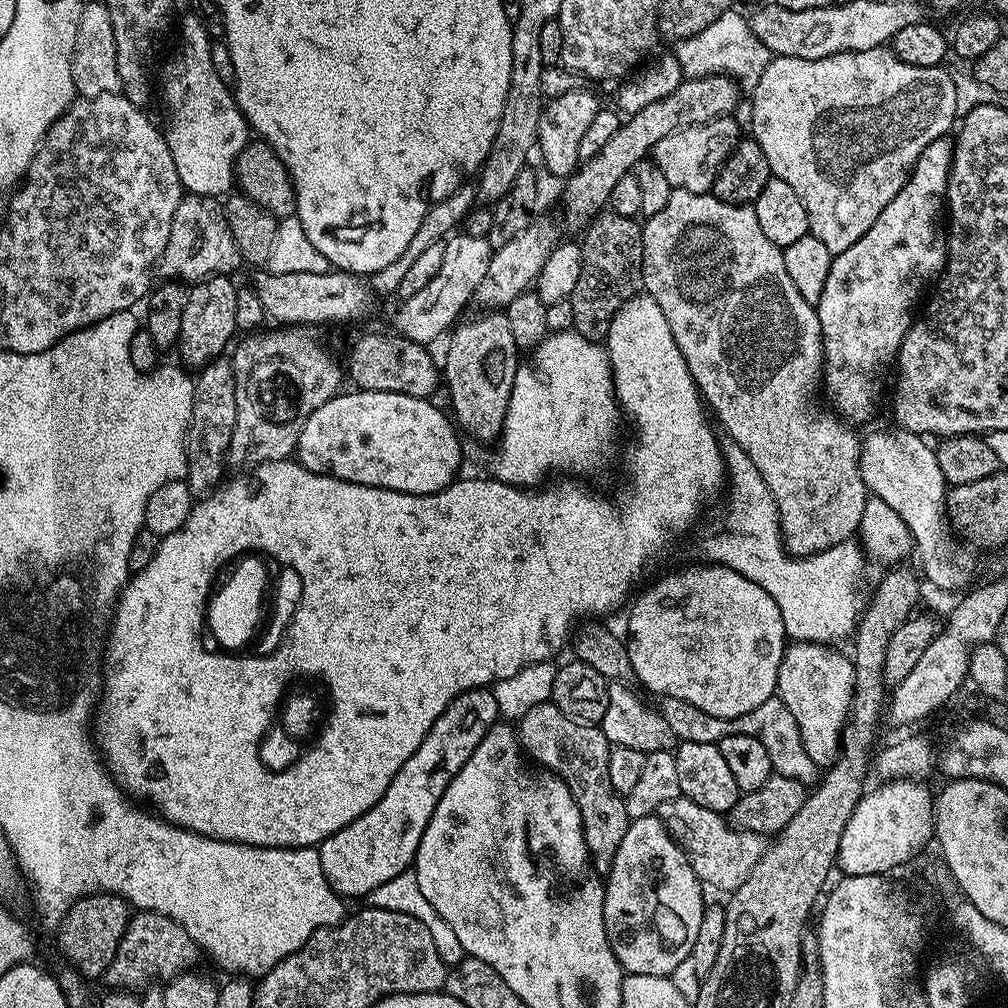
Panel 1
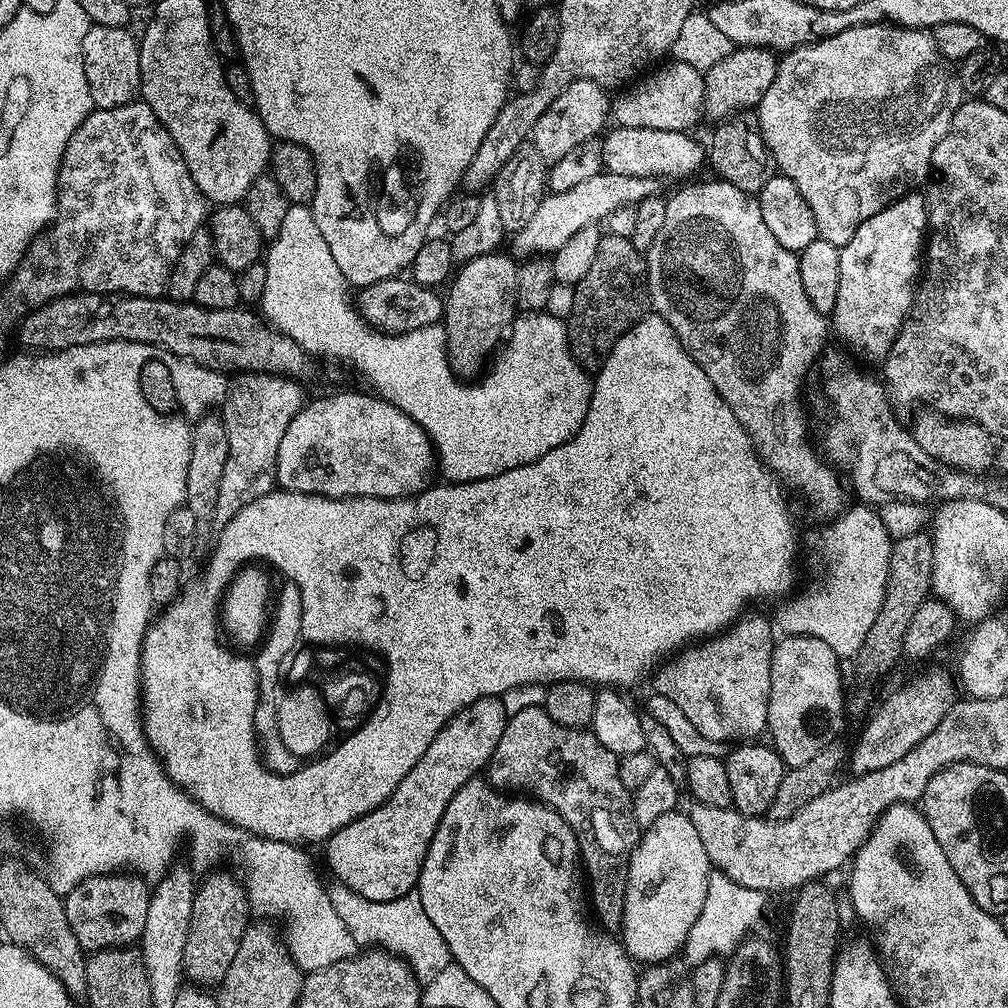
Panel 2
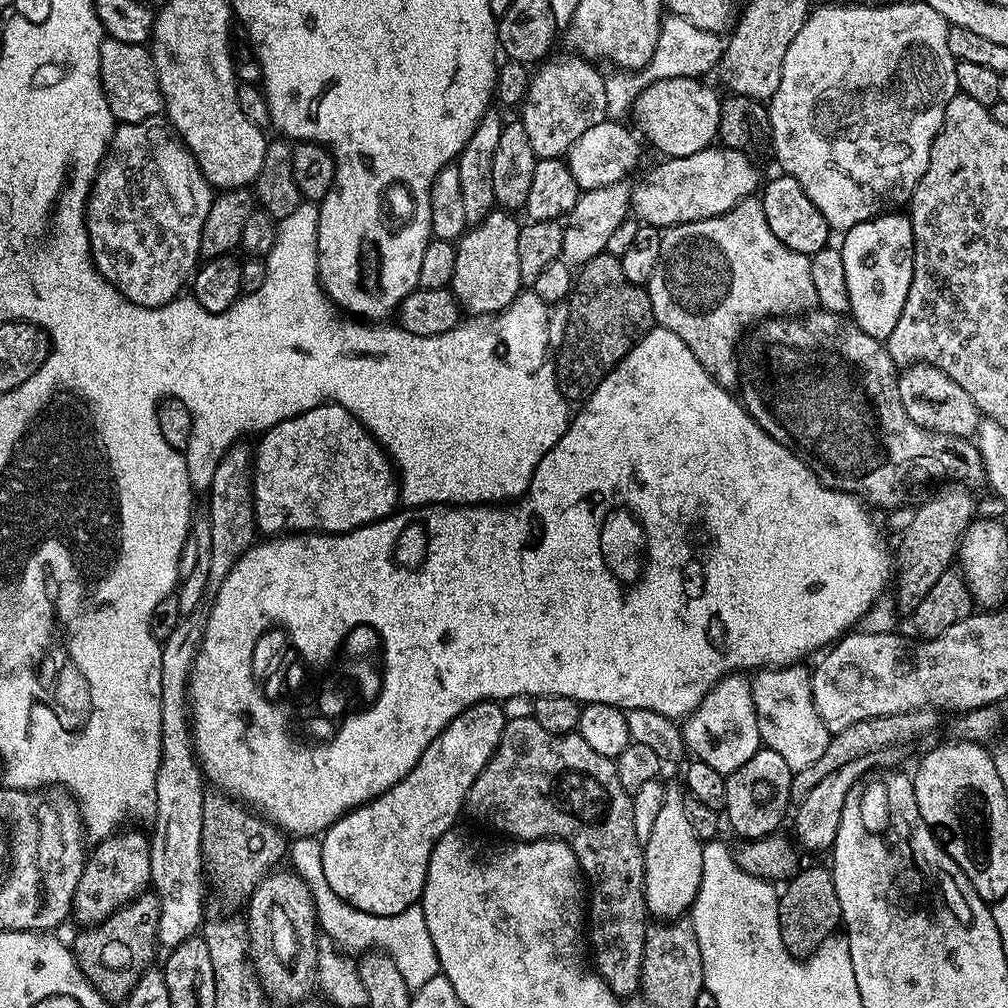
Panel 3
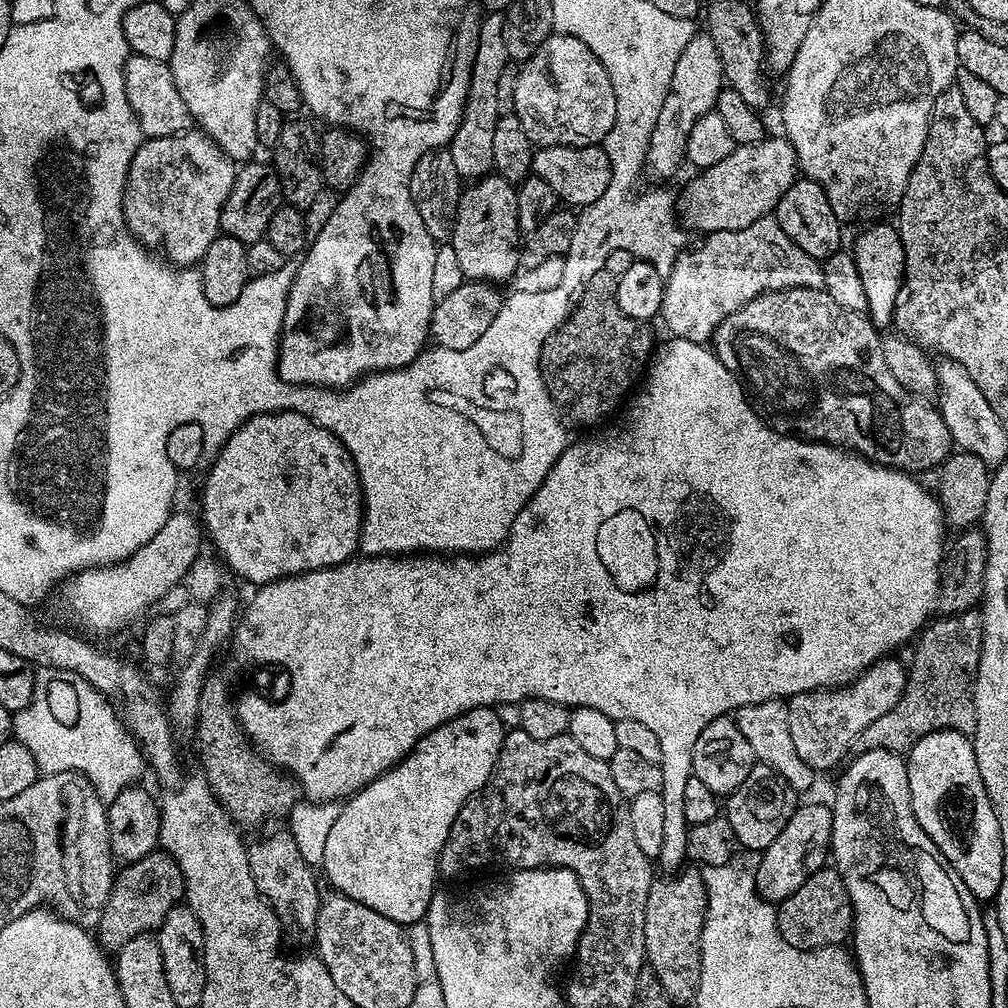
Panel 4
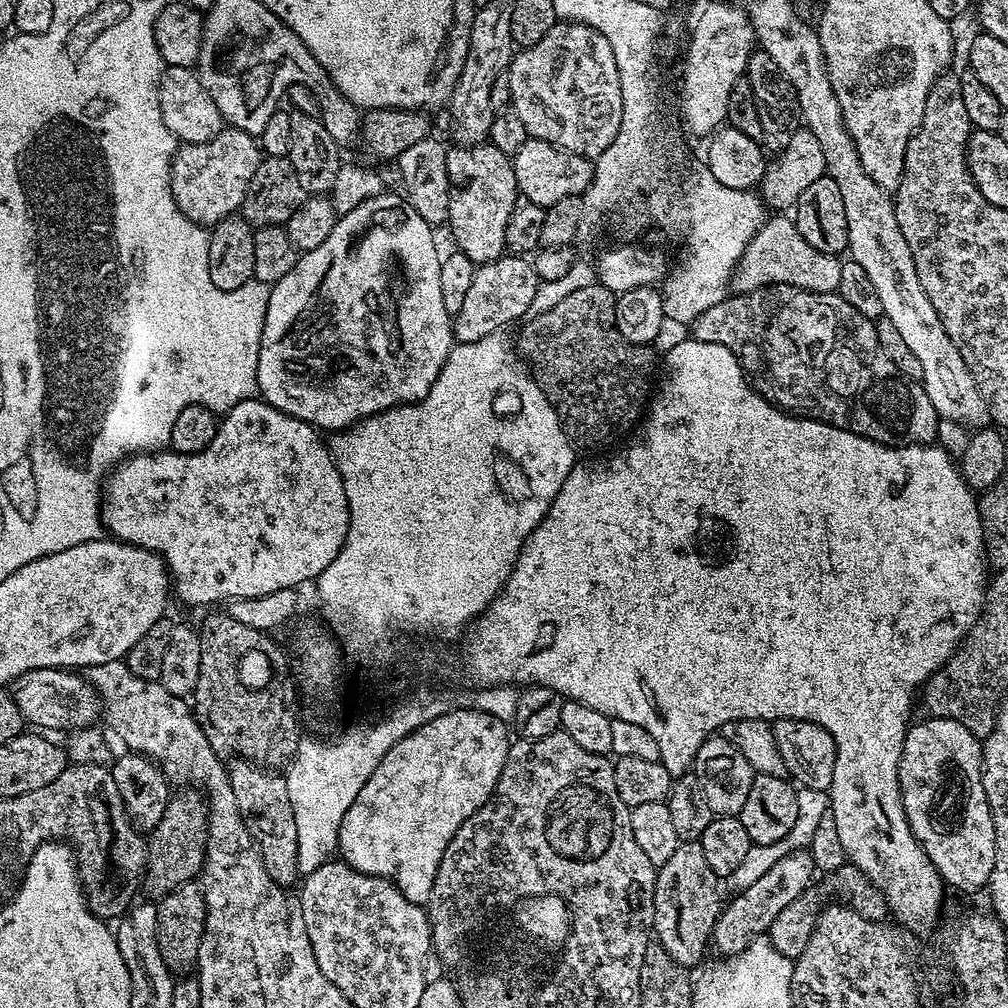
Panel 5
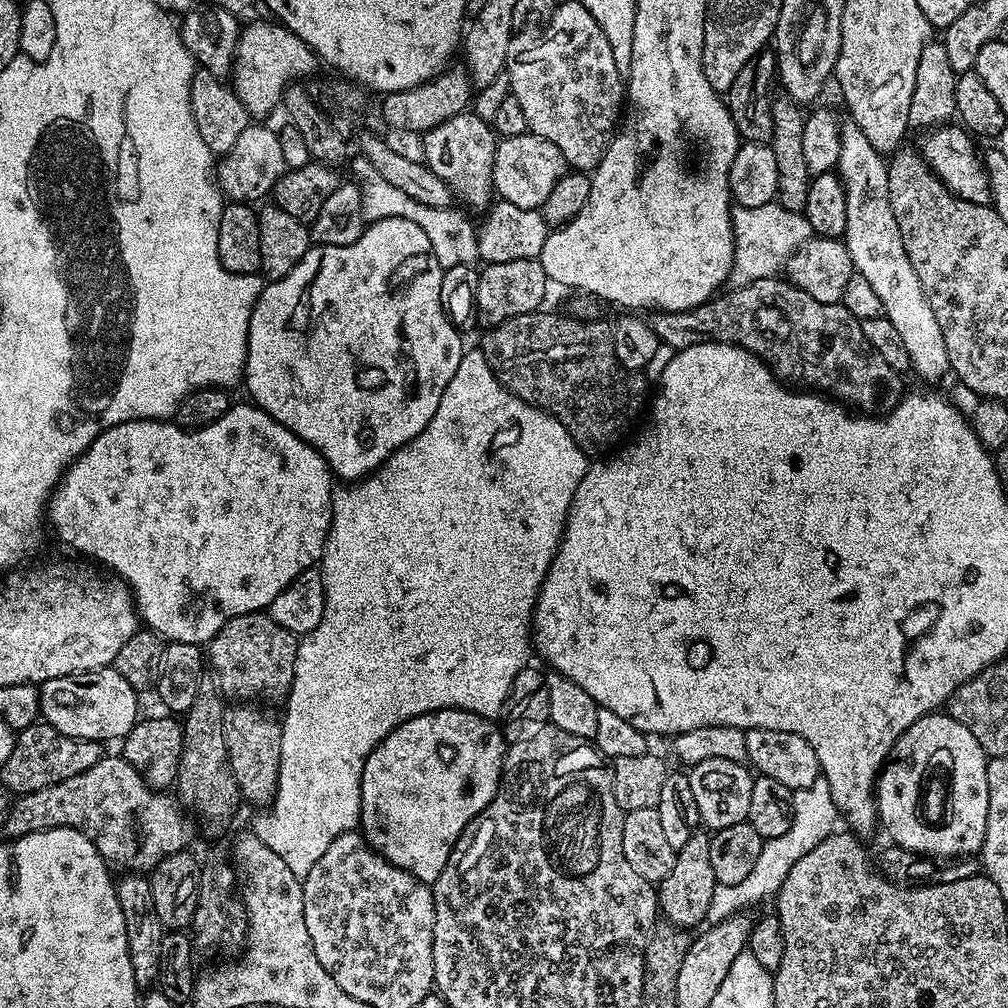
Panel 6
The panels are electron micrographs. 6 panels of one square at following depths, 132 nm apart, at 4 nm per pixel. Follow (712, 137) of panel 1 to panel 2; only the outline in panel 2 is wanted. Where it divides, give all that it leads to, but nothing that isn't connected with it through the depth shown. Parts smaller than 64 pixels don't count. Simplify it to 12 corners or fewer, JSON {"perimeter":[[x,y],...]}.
{"perimeter":[[613,127],[604,168],[692,176],[705,145],[688,132]]}

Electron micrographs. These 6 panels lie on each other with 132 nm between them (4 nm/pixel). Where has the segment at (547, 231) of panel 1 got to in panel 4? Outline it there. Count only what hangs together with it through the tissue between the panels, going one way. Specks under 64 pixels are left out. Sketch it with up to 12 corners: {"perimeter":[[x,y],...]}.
{"perimeter":[[787,138],[737,144],[678,196],[700,234],[775,213],[798,179]]}

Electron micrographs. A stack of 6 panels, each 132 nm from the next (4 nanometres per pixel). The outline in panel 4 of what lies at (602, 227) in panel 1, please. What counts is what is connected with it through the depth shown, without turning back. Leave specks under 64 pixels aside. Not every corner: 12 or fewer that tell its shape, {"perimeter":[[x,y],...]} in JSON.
{"perimeter":[[590,278],[542,346],[564,425],[602,423],[637,387],[651,327]]}

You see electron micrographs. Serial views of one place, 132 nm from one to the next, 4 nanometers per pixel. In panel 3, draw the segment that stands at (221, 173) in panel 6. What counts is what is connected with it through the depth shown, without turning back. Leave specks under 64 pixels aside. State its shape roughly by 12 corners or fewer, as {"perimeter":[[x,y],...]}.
{"perimeter":[[163,123],[120,124],[84,210],[97,272],[161,308],[214,189]]}

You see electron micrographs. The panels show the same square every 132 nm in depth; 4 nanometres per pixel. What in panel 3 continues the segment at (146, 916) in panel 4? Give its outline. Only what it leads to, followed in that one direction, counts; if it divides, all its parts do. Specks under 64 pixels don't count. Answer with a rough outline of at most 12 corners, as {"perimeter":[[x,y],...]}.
{"perimeter":[[148,890],[70,940],[82,974],[123,1005],[153,967],[160,900]]}

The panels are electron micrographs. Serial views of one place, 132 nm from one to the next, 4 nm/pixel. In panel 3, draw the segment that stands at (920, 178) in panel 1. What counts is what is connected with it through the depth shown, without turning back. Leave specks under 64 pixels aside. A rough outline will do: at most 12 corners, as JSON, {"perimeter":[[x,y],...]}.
{"perimeter":[[911,215],[843,233],[848,312],[887,341],[914,270]]}

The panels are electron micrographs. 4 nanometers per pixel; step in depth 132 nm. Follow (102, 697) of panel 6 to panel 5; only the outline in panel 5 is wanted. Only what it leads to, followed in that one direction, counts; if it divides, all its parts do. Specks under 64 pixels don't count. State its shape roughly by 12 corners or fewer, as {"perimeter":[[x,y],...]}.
{"perimeter":[[30,670],[10,691],[25,725],[95,725],[99,694],[79,671]]}

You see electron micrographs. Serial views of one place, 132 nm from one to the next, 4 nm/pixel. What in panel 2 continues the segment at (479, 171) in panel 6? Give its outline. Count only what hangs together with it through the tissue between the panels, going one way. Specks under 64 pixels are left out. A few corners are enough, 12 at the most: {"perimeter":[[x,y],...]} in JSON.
{"perimeter":[[463,261],[442,323],[457,374],[491,357],[517,315],[518,264]]}

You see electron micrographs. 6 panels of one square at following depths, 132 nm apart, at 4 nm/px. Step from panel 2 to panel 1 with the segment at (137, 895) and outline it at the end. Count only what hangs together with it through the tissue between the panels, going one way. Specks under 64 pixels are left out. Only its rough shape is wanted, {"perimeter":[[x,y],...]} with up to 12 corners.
{"perimeter":[[109,892],[75,900],[58,922],[67,967],[103,977],[130,905]]}

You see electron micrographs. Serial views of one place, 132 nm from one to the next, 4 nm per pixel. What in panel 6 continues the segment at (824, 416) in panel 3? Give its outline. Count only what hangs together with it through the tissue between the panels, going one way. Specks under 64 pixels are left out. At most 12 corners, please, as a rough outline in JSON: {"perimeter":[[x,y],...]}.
{"perimeter":[[762,278],[648,325],[754,353],[781,381],[887,414],[901,373],[843,303]]}

